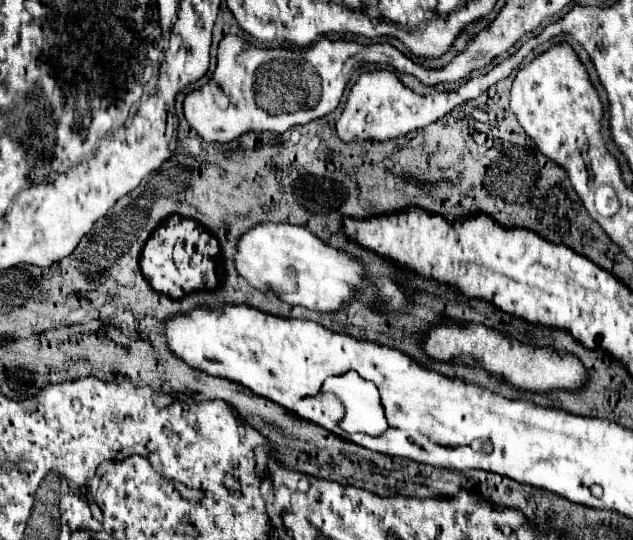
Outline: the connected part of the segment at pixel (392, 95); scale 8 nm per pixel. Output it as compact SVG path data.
M524 45L510 59L504 59L502 63L498 63L490 73L476 77L476 79L468 79L464 85L460 85L454 91L442 91L442 93L432 93L432 95L414 93L394 73L390 73L386 69L366 71L360 75L360 79L354 83L354 87L348 93L346 105L336 123L336 135L344 143L360 141L360 139L386 141L386 139L396 139L400 135L406 135L414 129L422 129L422 127L430 125L432 121L442 119L446 113L450 113L460 103L464 103L468 99L476 99L486 89L490 89L494 83L498 83L500 79L506 79L522 63L522 59L524 59Z

